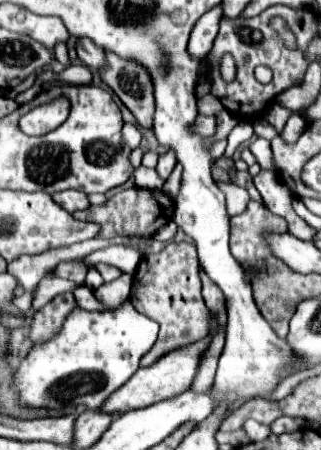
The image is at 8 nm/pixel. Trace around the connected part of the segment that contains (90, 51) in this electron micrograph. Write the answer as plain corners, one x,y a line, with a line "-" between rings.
78,39
76,51
78,51
80,61
82,61
88,69
100,73
100,71
106,67
106,53
104,53
100,47
96,47
92,41
88,41
88,39

